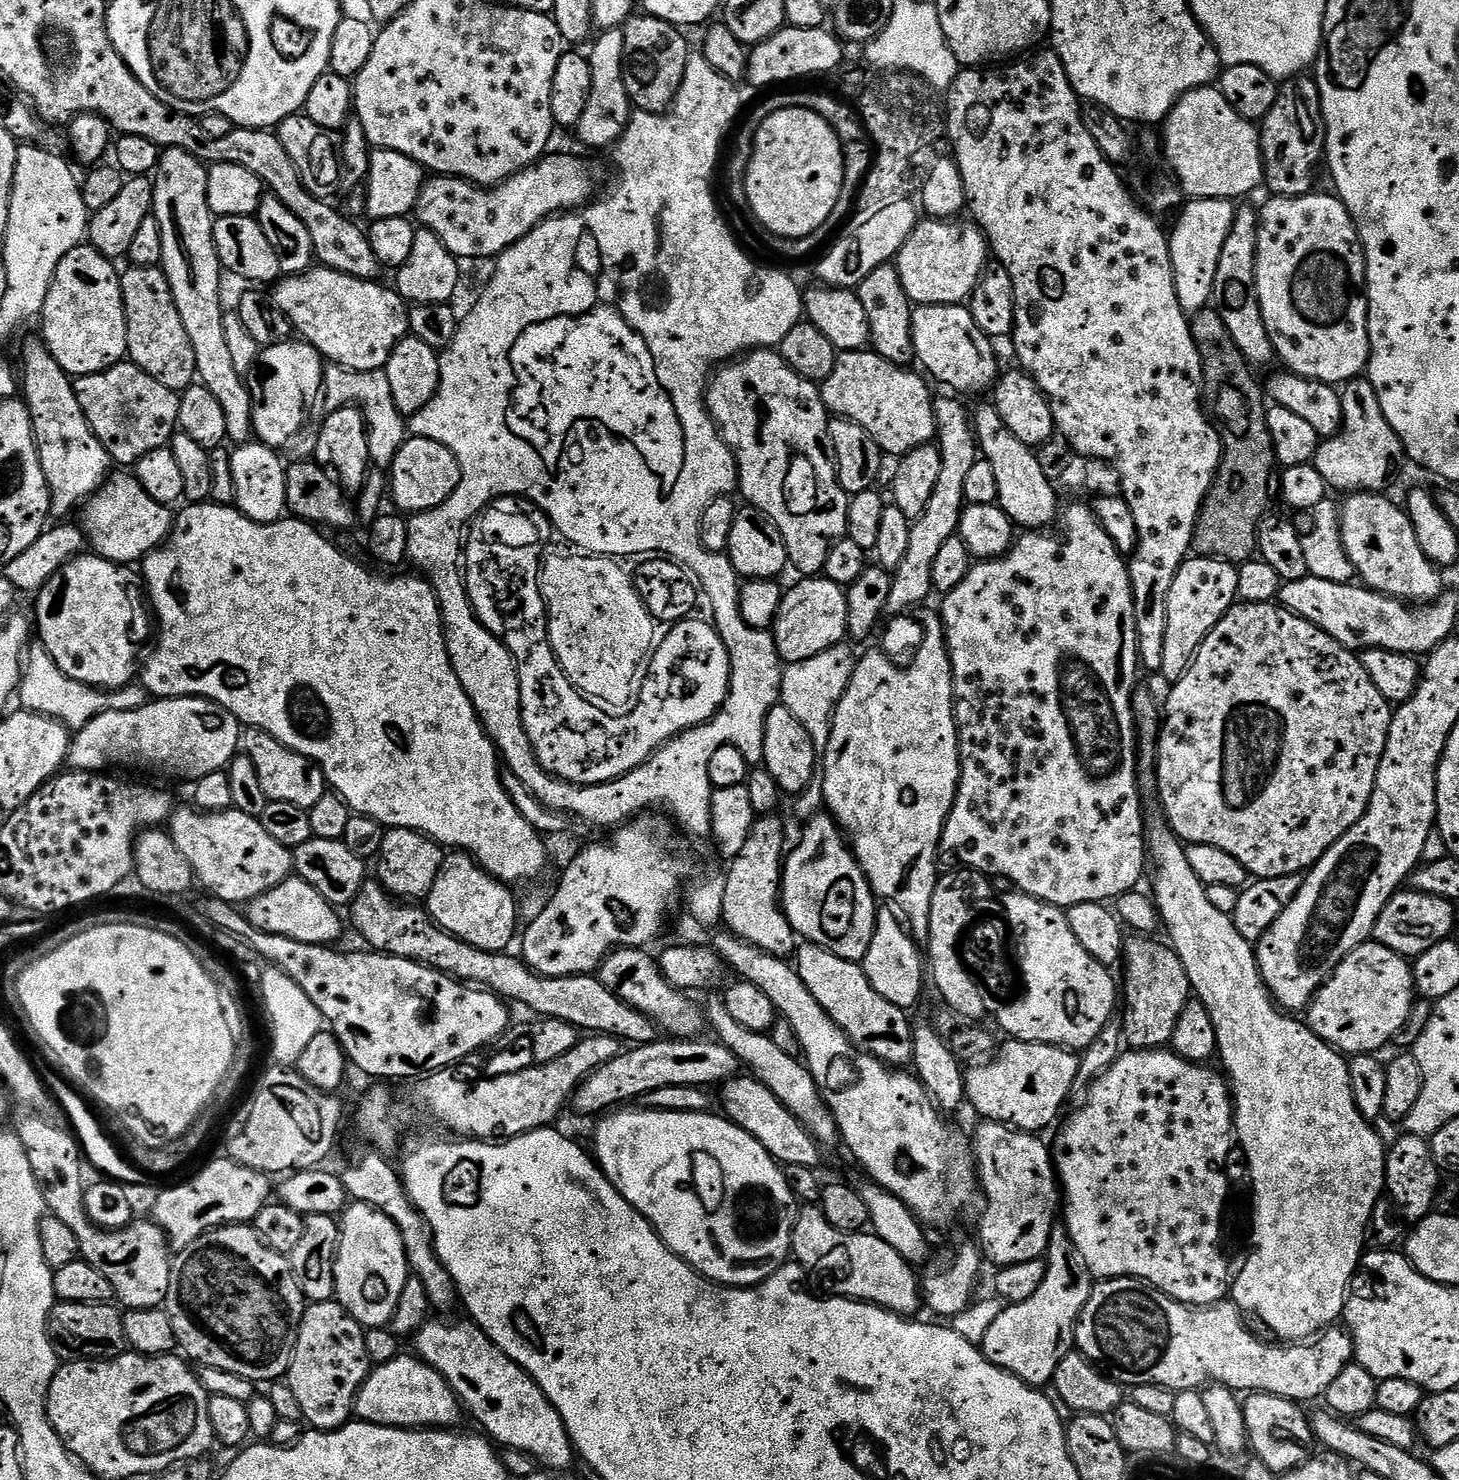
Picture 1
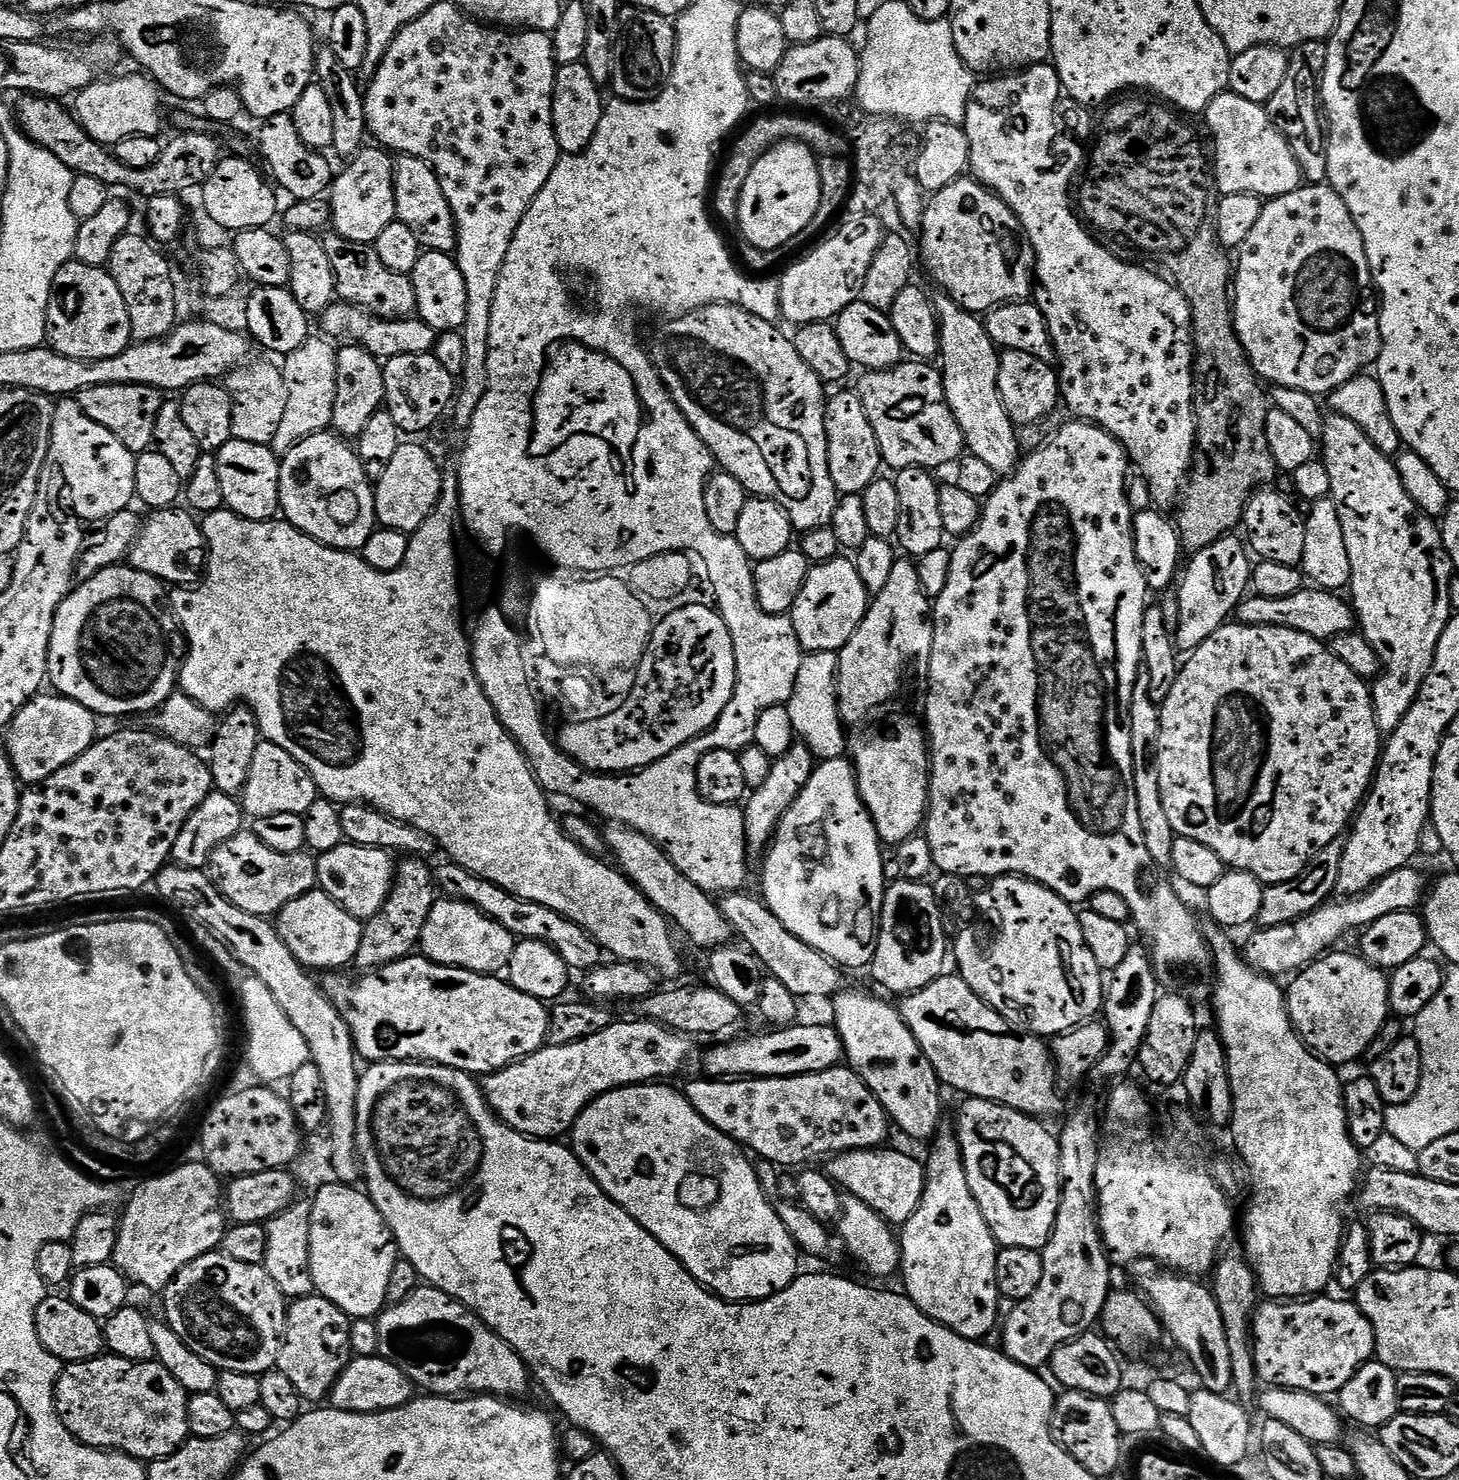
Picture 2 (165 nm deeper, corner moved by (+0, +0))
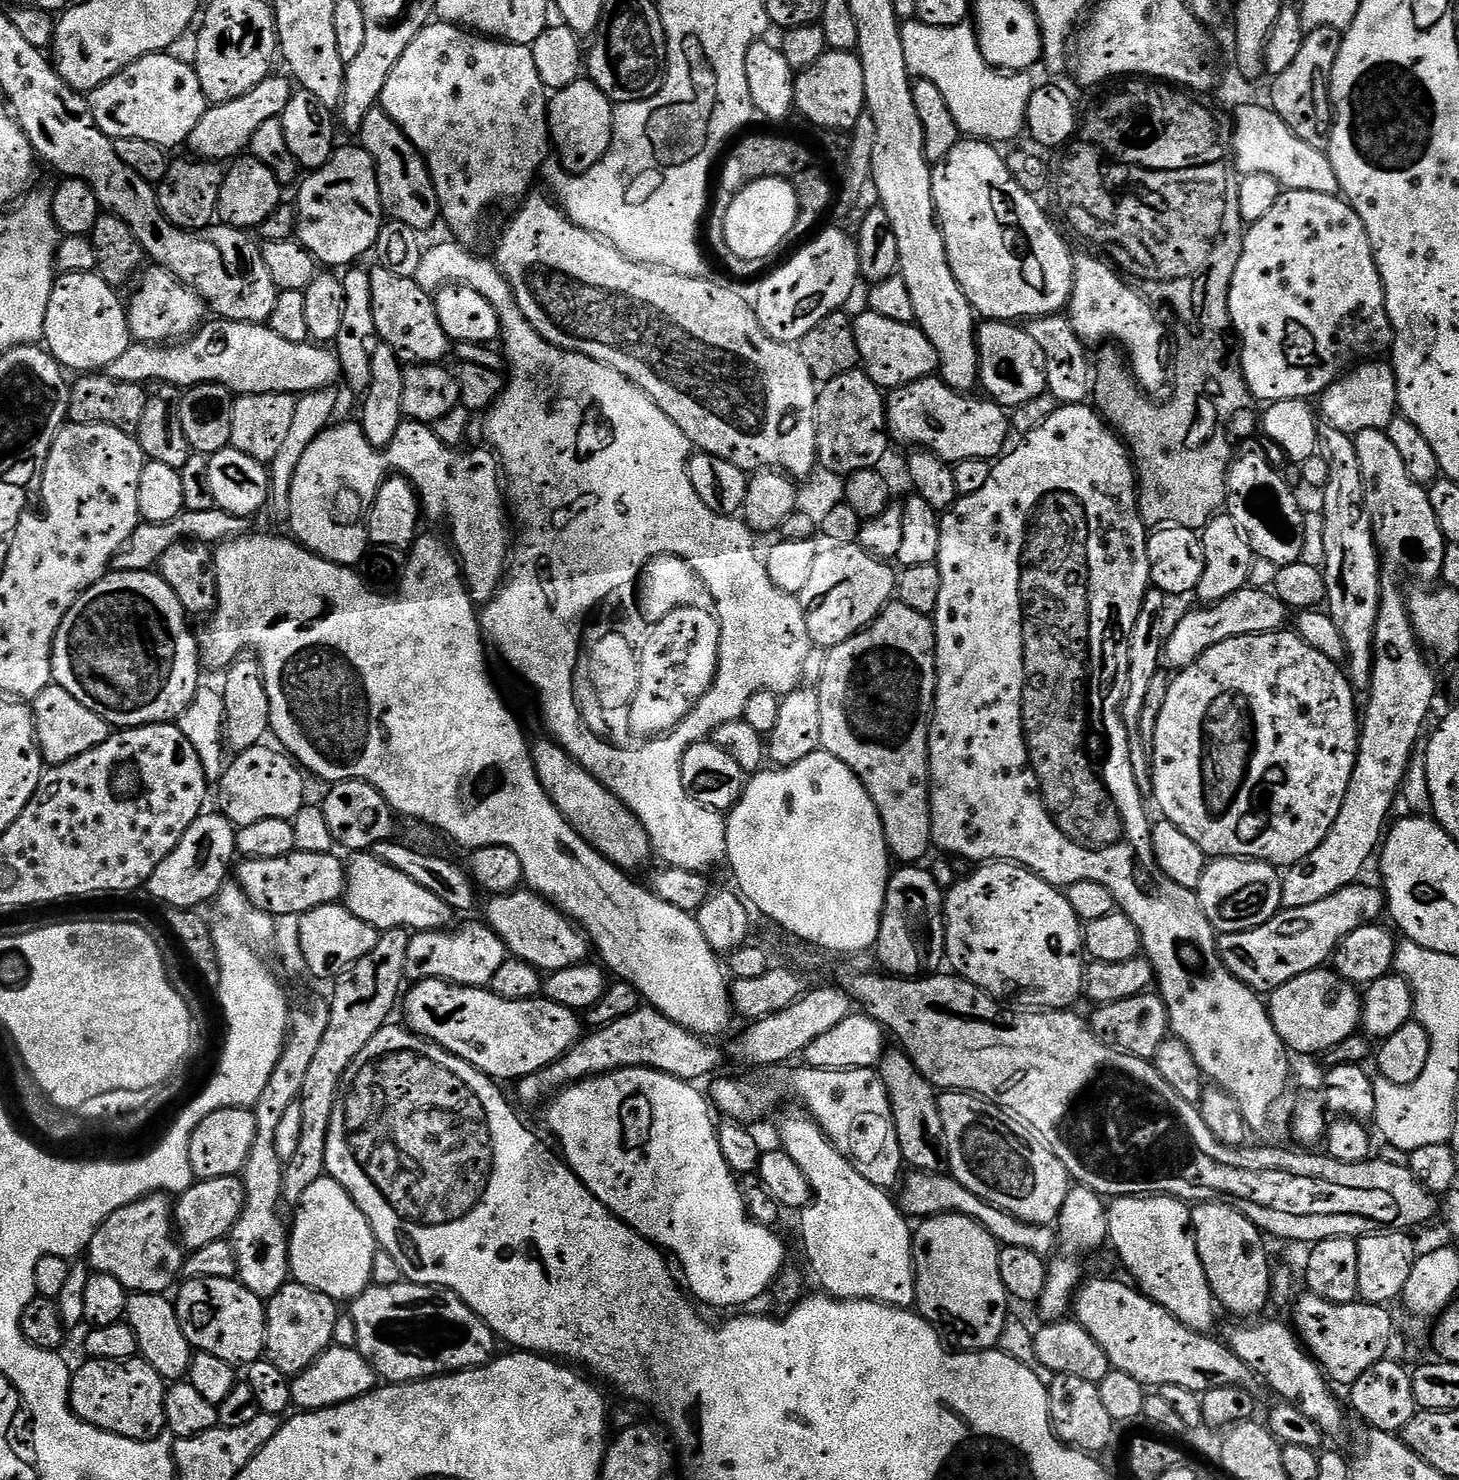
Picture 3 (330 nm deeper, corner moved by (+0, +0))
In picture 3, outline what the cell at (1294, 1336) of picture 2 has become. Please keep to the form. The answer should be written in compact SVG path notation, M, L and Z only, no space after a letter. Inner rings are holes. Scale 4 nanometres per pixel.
M1304 1294L1304 1297L1300 1301L1298 1300L1295 1301L1296 1309L1292 1312L1293 1321L1291 1320L1291 1323L1294 1325L1294 1331L1312 1359L1324 1369L1329 1381L1335 1382L1337 1385L1340 1383L1350 1386L1358 1378L1362 1378L1362 1374L1366 1374L1366 1370L1370 1370L1370 1366L1374 1366L1389 1355L1388 1347L1392 1344L1392 1316L1385 1305L1363 1302L1335 1304L1311 1294Z

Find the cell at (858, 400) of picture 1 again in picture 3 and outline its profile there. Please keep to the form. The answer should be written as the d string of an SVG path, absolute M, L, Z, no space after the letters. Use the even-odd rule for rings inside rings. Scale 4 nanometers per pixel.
M929 378L910 382L901 388L891 389L886 396L888 413L888 431L891 439L900 444L912 444L913 449L933 452L938 458L947 460L955 466L960 460L978 458L995 461L1005 451L1008 436L1010 437L1010 416L995 400L971 400L971 395L955 392L949 384L939 378Z

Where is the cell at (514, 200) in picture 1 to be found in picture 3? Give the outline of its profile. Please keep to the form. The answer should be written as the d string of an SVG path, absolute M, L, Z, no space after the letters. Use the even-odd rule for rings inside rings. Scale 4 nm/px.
M372 108L362 122L358 139L359 147L365 148L370 158L374 158L380 205L385 213L391 219L406 222L406 226L421 234L427 233L427 228L434 227L436 220L438 224L441 219L440 203L432 175L428 172L428 164L412 145L410 138L406 138L398 122L394 122L394 118L390 118L383 108Z

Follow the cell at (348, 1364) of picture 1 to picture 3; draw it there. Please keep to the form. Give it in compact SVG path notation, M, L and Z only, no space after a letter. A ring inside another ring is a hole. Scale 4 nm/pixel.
M289 1282L282 1286L282 1290L278 1290L278 1294L267 1297L266 1307L268 1309L266 1342L264 1343L266 1359L274 1366L278 1366L278 1370L282 1370L282 1374L286 1374L289 1378L299 1376L323 1352L333 1347L334 1326L338 1326L338 1318L342 1315L342 1312L341 1309L336 1309L339 1308L337 1301L330 1299L326 1294L322 1294L318 1290L310 1290L310 1286L302 1286L295 1282Z

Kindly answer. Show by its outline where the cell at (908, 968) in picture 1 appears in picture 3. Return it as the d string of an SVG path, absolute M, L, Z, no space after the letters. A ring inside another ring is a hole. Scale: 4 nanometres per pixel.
M900 866L889 875L884 909L874 955L896 978L923 978L935 973L946 960L944 950L945 893L924 866Z

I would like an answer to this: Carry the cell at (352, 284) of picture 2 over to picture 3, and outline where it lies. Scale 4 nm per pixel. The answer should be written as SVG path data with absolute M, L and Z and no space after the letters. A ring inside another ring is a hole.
M376 266L370 271L370 294L374 302L374 326L376 335L400 359L404 366L413 364L440 364L443 356L450 352L450 341L446 330L442 330L442 322L438 322L436 301L433 293L423 288L415 278L402 278L398 274L390 274L390 270Z

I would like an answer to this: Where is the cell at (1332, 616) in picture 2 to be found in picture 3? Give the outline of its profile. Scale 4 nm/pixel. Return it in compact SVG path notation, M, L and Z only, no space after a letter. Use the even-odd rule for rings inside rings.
M1245 586L1230 594L1230 598L1222 598L1217 604L1199 606L1193 612L1175 621L1172 633L1164 646L1163 663L1172 670L1188 668L1210 646L1218 646L1218 642L1226 642L1230 638L1239 636L1257 636L1267 632L1278 632L1289 623L1290 610L1276 597L1275 591L1263 588Z

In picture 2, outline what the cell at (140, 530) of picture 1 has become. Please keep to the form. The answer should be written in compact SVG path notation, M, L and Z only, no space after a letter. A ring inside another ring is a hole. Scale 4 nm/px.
M183 507L162 508L143 521L140 537L128 552L127 563L140 572L171 586L192 586L205 575L208 545L204 542L201 521Z

